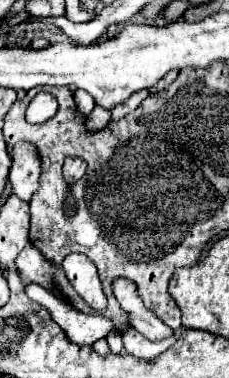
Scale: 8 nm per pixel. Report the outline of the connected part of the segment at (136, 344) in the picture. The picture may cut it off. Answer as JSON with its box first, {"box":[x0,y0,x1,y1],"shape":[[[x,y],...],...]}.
{"box":[122,331,176,359],"shape":[[[128,331],[128,333],[124,333],[122,339],[124,339],[124,351],[138,359],[154,359],[162,351],[166,351],[170,345],[176,343],[174,335],[164,341],[148,341],[138,331]]]}

